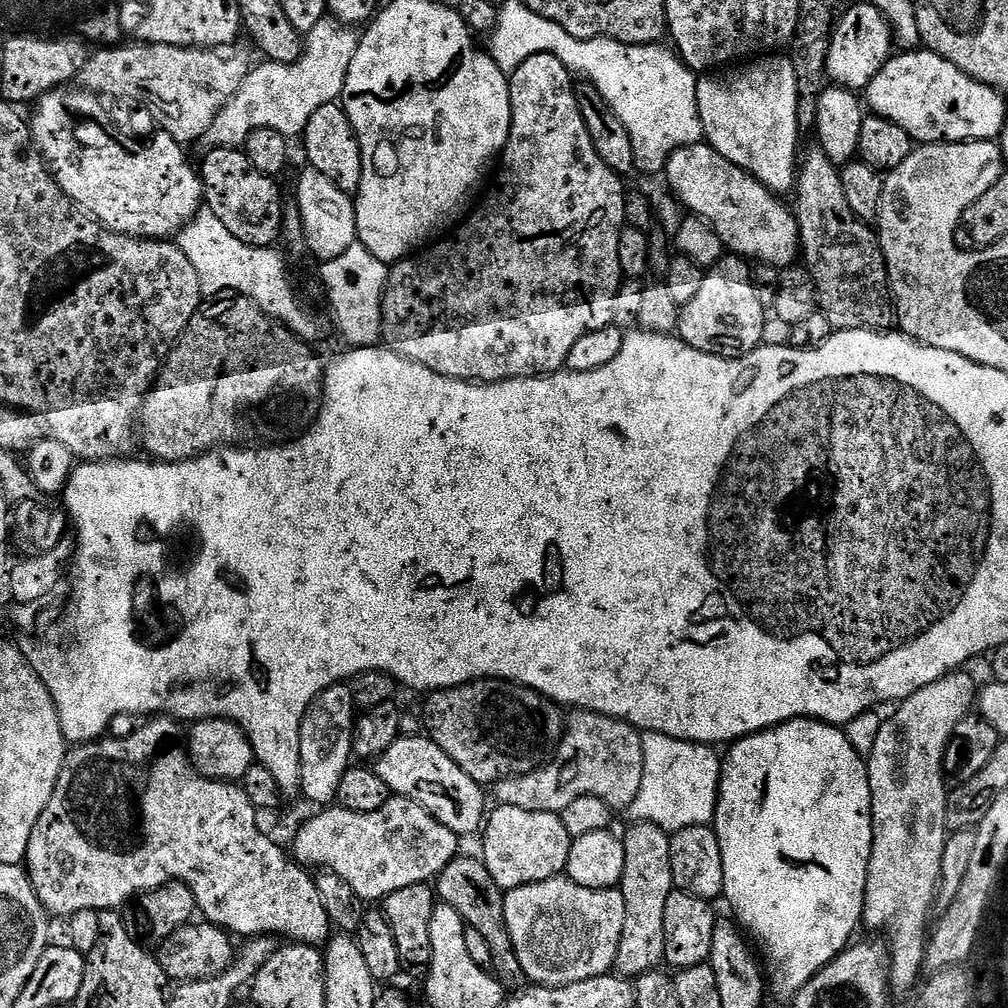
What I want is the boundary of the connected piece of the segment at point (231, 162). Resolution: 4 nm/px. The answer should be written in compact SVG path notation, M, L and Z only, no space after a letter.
M215 146L204 156L204 161L198 164L198 175L202 185L203 203L242 242L251 248L272 248L275 240L282 236L282 223L284 218L284 204L280 202L280 188L277 181L271 176L262 174L248 160L247 152L236 146Z

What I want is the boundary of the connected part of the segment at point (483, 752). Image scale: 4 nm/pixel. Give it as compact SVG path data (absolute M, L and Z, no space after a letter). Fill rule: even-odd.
M475 680L433 691L425 700L427 735L481 786L537 772L556 755L564 738L566 716L560 713L561 705L510 680Z

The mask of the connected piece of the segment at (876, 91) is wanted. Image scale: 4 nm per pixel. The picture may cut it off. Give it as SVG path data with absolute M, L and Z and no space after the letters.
M904 50L899 54L893 55L884 65L884 69L872 79L871 111L875 115L902 126L902 130L906 130L906 134L910 134L913 141L921 145L941 142L963 144L969 140L995 141L999 137L1000 131L1006 127L1006 120L1004 120L1005 97L997 89L973 80L957 64L942 58L937 52Z

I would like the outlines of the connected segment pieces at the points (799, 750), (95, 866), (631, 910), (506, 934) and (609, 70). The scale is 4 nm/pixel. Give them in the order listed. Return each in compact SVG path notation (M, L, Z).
M807 718L787 720L785 724L777 724L774 728L766 728L752 736L743 736L727 752L728 757L723 757L720 769L720 799L716 801L714 821L714 831L722 850L722 874L725 876L722 896L723 899L728 899L733 912L731 915L738 921L739 927L749 937L757 936L764 943L763 959L766 961L766 980L770 985L771 995L773 992L778 999L790 1002L800 995L802 986L806 986L810 978L818 975L835 956L849 947L856 927L861 927L862 924L866 878L872 857L872 795L868 765L865 757L860 756L854 746L850 746L847 731L843 727Z
M108 738L101 739L99 742L89 742L87 744L77 744L67 753L64 761L64 768L60 772L60 777L56 783L54 794L42 810L42 818L34 826L34 834L28 843L28 854L26 857L26 868L31 875L34 890L38 898L44 904L53 917L64 916L71 918L75 912L82 910L94 910L101 913L105 910L123 909L123 904L127 900L143 897L145 894L153 892L163 884L179 882L191 890L196 899L197 909L204 912L203 919L209 924L215 924L217 928L227 930L229 933L244 936L243 938L255 938L271 934L273 937L289 936L289 941L297 944L310 944L313 946L327 945L334 932L334 925L328 919L326 906L322 906L322 898L316 889L316 881L311 875L307 876L305 869L299 863L291 862L288 864L288 856L275 843L273 837L260 834L257 823L254 822L256 807L250 802L250 798L244 792L243 787L237 786L232 782L222 780L209 780L207 776L193 774L190 771L190 758L185 751L164 752L160 757L155 757L151 764L156 768L156 778L154 782L146 780L142 774L137 774L138 758L130 756L102 756L112 752L108 746Z
M636 822L628 833L623 833L626 866L624 877L620 879L618 891L626 902L626 926L622 930L622 938L618 946L618 954L614 965L615 971L625 978L645 976L650 971L659 969L666 950L666 898L674 891L672 871L670 870L670 836L665 829L656 824Z
M457 854L447 864L434 881L434 891L443 903L449 904L464 920L468 928L478 930L482 938L488 940L492 955L491 971L497 980L508 990L524 990L530 981L522 970L522 962L518 962L518 954L514 950L514 938L510 938L510 930L506 926L505 889L490 878L490 870L486 870L483 859L479 855L464 856Z
M523 2L511 4L507 5L502 16L502 28L504 24L508 36L504 36L500 40L501 52L500 56L495 57L496 65L506 74L511 73L514 67L514 60L511 60L511 56L519 57L525 51L525 49L523 50L523 28L528 28L529 34L532 35L532 46L530 46L532 52L554 53L568 67L569 72L583 78L587 83L593 84L598 90L598 94L602 94L602 98L606 98L606 102L610 102L614 114L618 114L618 118L622 118L626 130L630 134L630 142L634 142L634 162L637 173L663 173L671 153L678 148L687 148L689 144L698 144L704 140L704 127L702 118L698 114L698 98L696 97L697 73L693 72L671 47L668 47L669 49L660 48L664 46L659 43L623 44L617 40L565 39L563 35L558 34L554 22L542 18L537 12L531 12Z

